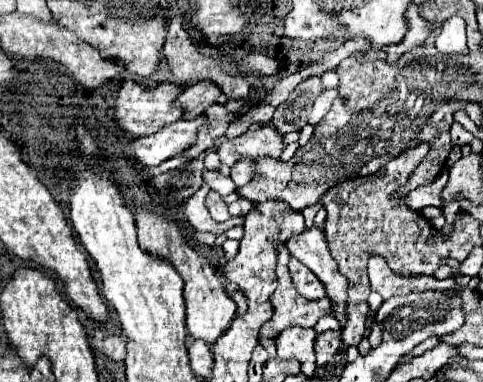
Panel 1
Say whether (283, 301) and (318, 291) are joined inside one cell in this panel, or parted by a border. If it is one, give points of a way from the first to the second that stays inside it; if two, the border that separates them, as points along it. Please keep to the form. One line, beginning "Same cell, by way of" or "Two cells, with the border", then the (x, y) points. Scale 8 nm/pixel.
Two cells, with the border (291, 257), (288, 268), (297, 291), (304, 298), (311, 301), (321, 300), (325, 297)

